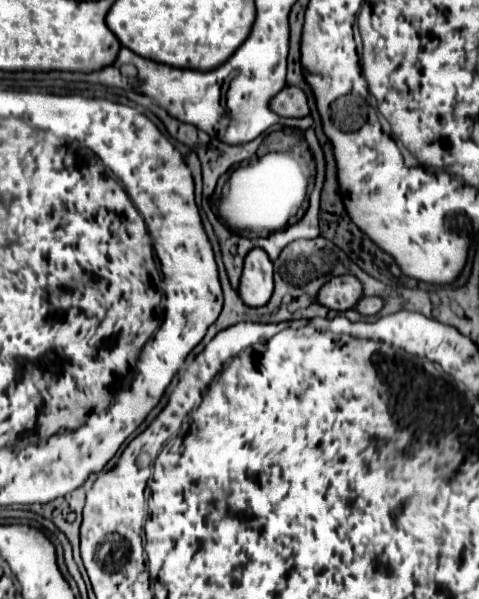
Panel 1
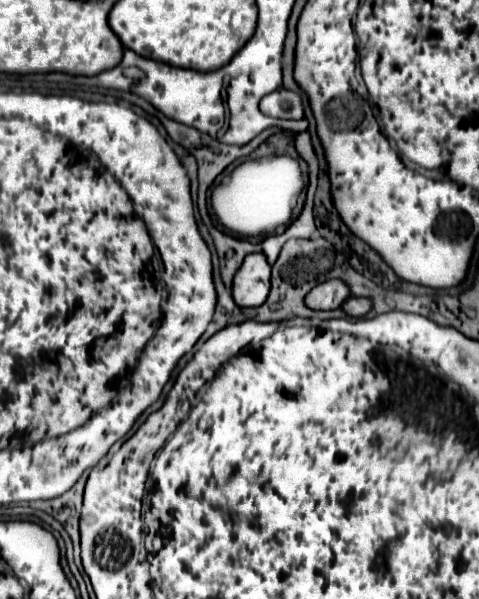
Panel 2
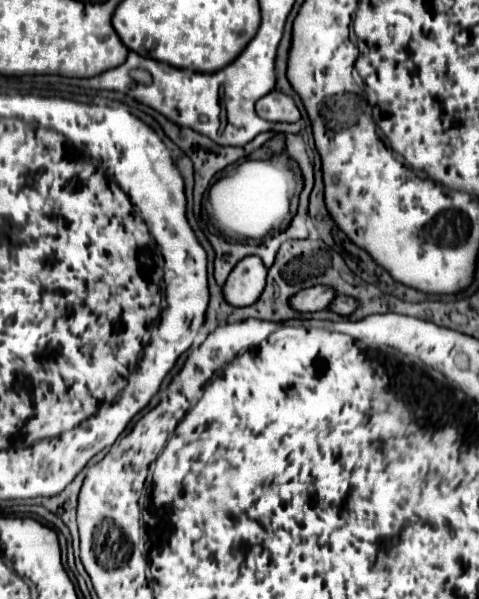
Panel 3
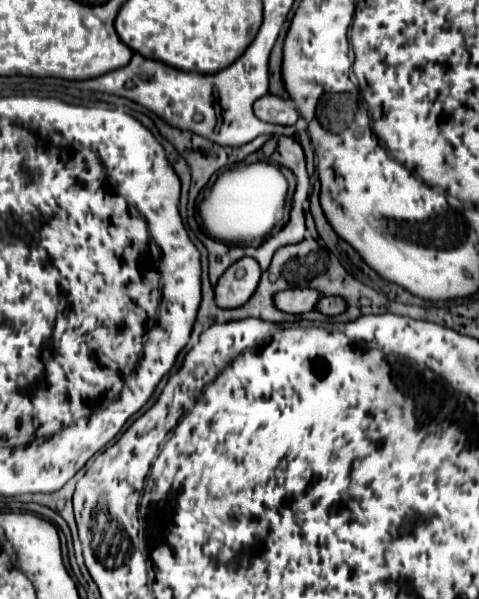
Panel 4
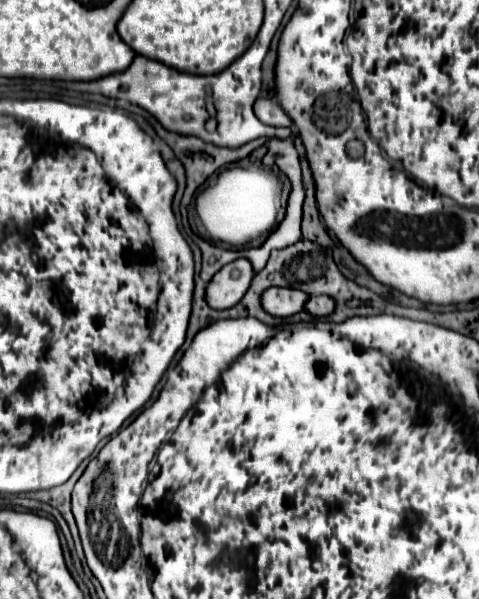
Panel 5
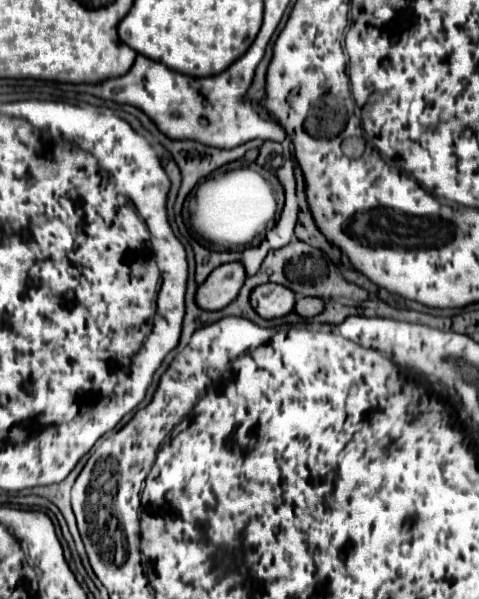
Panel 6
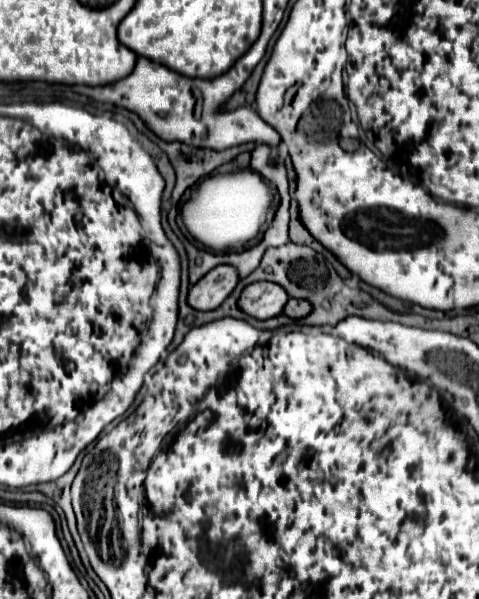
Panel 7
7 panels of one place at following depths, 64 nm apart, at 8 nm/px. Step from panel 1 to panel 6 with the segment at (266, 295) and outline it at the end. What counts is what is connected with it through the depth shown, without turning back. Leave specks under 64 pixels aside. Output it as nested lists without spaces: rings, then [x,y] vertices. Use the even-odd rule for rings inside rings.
[[[230,262],[230,264],[218,266],[198,286],[196,304],[204,310],[222,310],[236,298],[244,280],[246,280],[246,274],[244,274],[244,266],[240,262]]]

